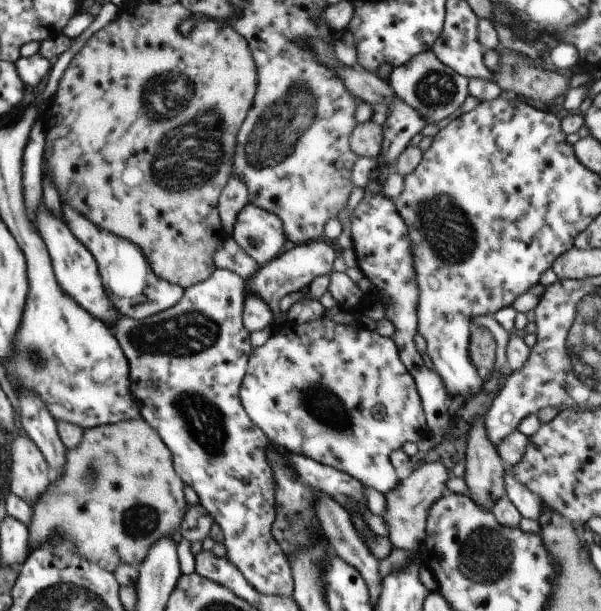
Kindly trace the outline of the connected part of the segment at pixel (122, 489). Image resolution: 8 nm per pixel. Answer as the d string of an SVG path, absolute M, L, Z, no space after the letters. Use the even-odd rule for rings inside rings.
M141 418L84 429L80 444L66 449L66 464L62 474L51 480L50 486L32 506L32 520L28 524L31 536L31 551L52 536L72 542L78 554L88 562L114 572L120 564L138 569L146 558L151 546L160 538L177 534L186 508L184 481L176 474L172 452L156 430Z

